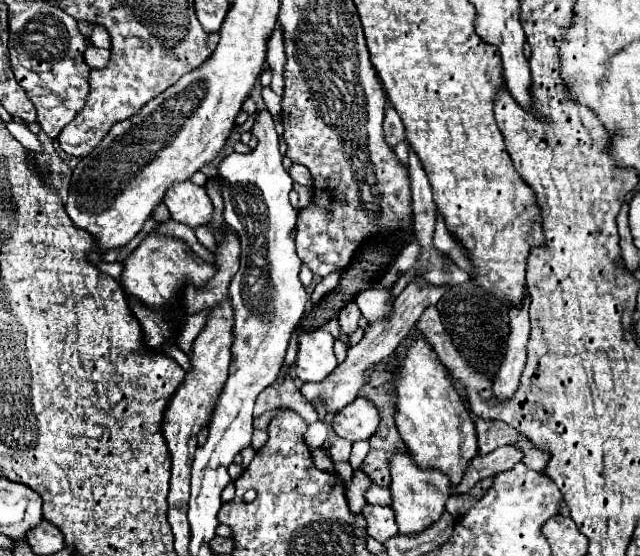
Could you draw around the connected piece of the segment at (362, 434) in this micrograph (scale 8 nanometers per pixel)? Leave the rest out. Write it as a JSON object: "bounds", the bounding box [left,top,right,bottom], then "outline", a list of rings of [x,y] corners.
{"bounds":[332,397,380,443],"outline":[[[356,397],[352,403],[348,403],[342,411],[334,415],[332,429],[338,437],[354,443],[370,439],[378,427],[378,421],[380,417],[374,403],[366,397]]]}

